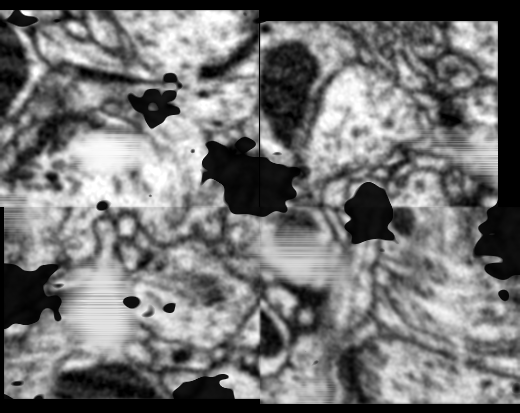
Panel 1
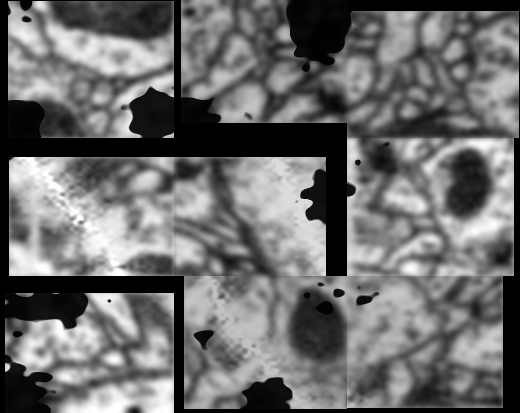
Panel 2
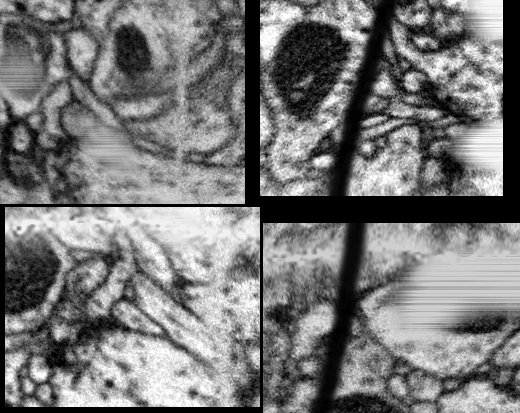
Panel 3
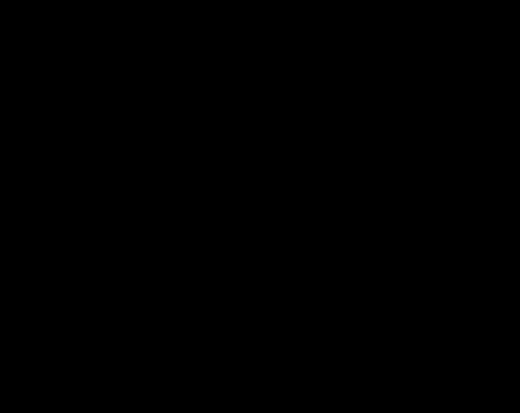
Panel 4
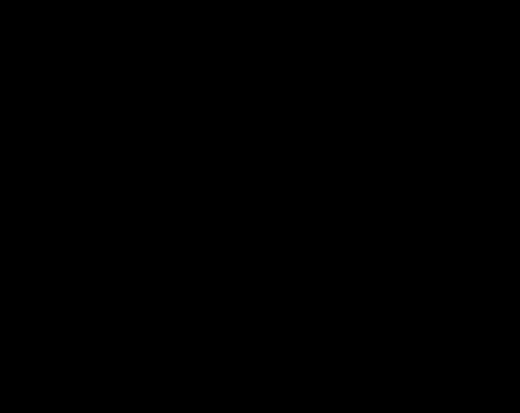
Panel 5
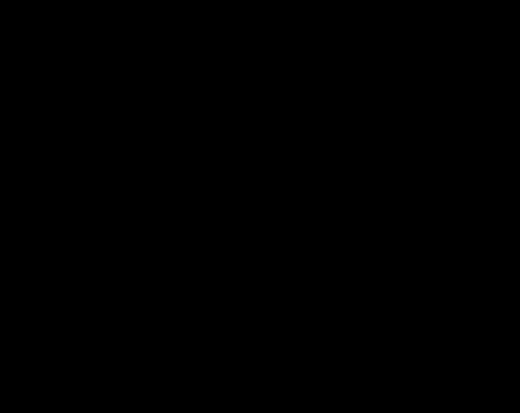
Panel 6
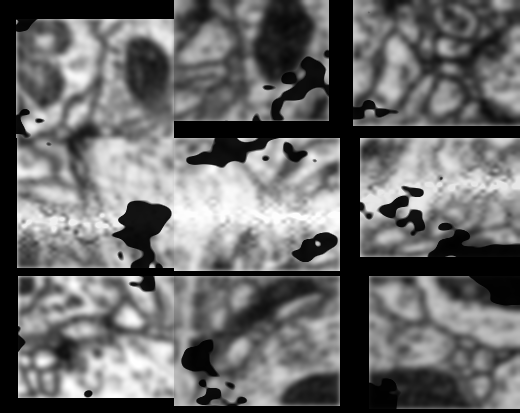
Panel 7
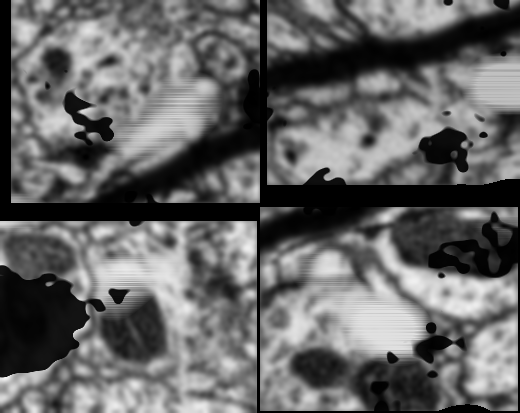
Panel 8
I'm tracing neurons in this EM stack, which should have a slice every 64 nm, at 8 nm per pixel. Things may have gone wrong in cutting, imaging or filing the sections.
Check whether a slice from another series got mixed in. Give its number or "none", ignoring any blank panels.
none

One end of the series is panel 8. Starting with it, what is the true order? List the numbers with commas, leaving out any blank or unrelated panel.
8, 2, 7, 3, 1

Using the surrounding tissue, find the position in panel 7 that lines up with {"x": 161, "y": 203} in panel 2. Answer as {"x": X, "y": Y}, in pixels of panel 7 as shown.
{"x": 333, "y": 323}

